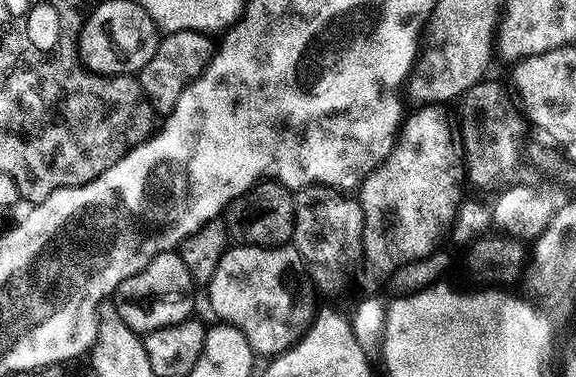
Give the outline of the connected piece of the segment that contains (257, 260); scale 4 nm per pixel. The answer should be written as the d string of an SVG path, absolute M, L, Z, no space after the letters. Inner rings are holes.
M231 246L221 258L223 268L217 266L219 276L213 274L212 280L205 285L207 300L211 303L211 308L216 312L218 319L224 324L231 324L241 330L248 339L249 346L255 351L256 357L274 358L283 353L286 348L290 348L300 336L307 331L307 325L311 323L316 315L315 300L311 297L311 292L307 289L307 284L303 281L303 260L299 257L299 252L292 246L281 248L248 248L246 246Z

